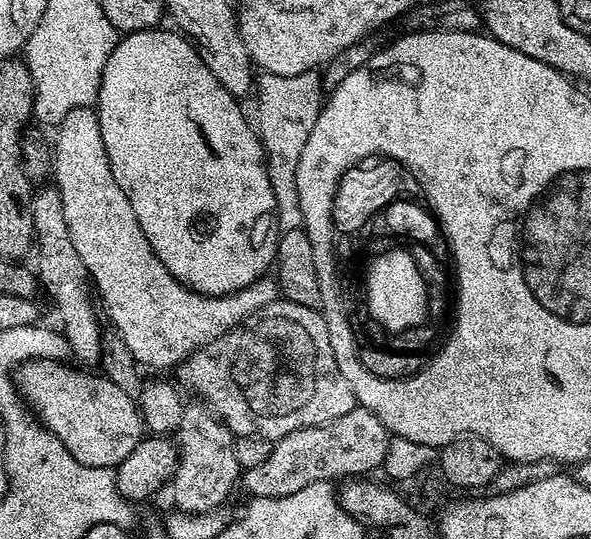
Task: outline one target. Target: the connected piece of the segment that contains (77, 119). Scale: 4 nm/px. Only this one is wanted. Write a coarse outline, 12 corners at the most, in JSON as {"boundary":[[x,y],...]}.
{"boundary":[[98,113],[57,123],[53,182],[102,309],[140,367],[178,367],[257,308],[157,260]]}

